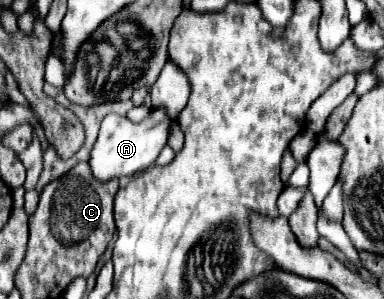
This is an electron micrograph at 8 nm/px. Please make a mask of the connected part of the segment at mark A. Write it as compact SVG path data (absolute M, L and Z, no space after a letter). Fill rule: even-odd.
M164 108L150 110L150 114L138 124L130 122L126 116L108 114L102 120L98 140L90 154L92 174L98 180L110 180L110 178L120 178L120 176L134 176L136 172L150 168L154 160L158 158L160 150L166 146L170 128L172 128L172 118L166 114Z

